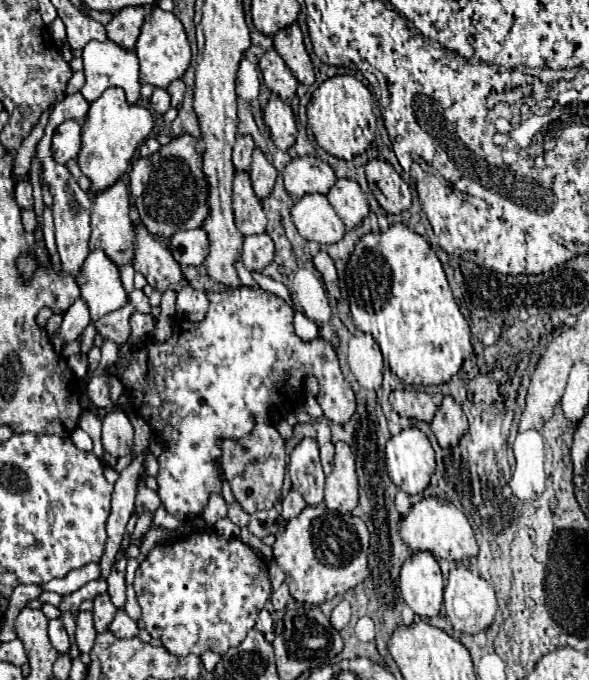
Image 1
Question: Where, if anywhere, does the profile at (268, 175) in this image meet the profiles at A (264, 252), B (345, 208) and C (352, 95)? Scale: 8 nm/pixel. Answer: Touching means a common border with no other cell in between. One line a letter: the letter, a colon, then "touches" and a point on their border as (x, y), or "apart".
A: apart
B: apart
C: apart

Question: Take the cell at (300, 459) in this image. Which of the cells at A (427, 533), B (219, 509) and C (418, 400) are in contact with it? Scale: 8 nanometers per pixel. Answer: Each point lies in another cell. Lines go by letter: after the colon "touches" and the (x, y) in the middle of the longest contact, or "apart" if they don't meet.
A: apart
B: apart
C: apart

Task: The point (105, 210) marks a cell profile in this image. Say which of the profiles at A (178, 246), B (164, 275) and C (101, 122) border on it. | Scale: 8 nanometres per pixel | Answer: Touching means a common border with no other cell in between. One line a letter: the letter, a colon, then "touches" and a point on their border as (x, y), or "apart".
A: apart
B: touches (135, 245)
C: touches (106, 188)

